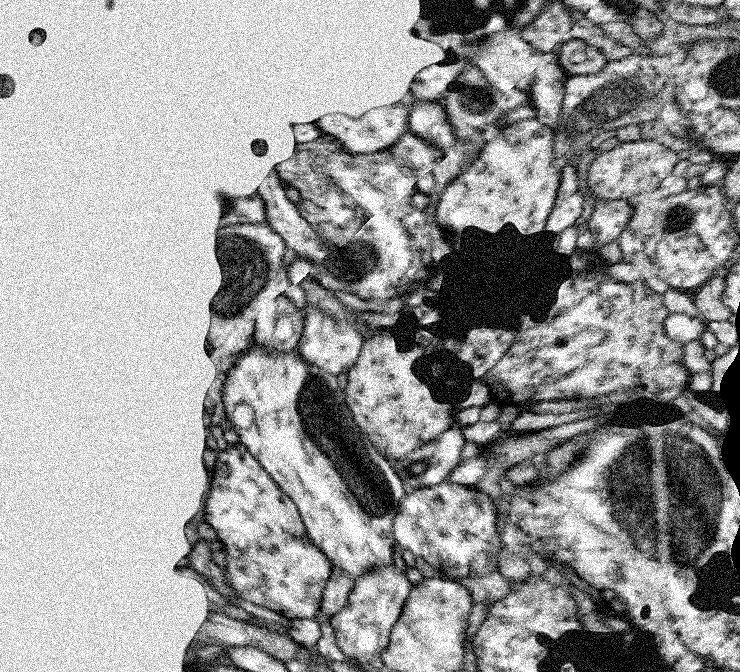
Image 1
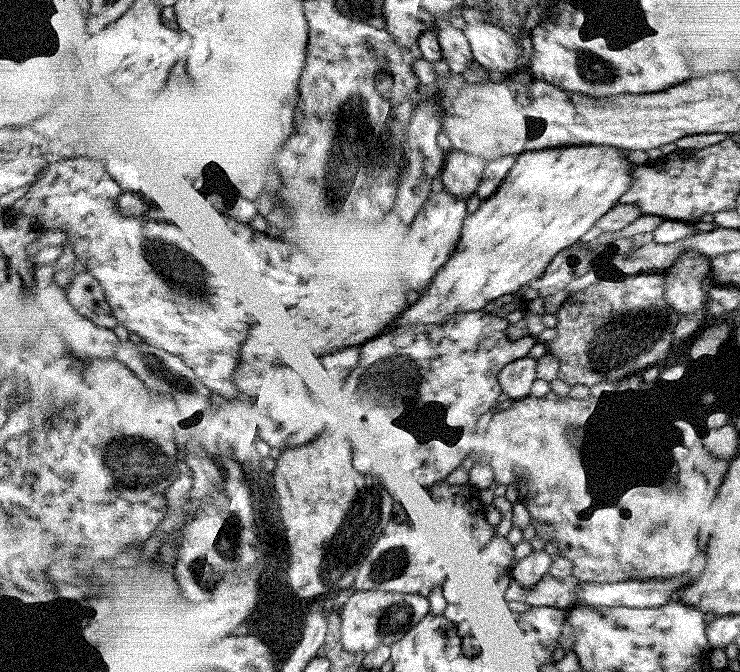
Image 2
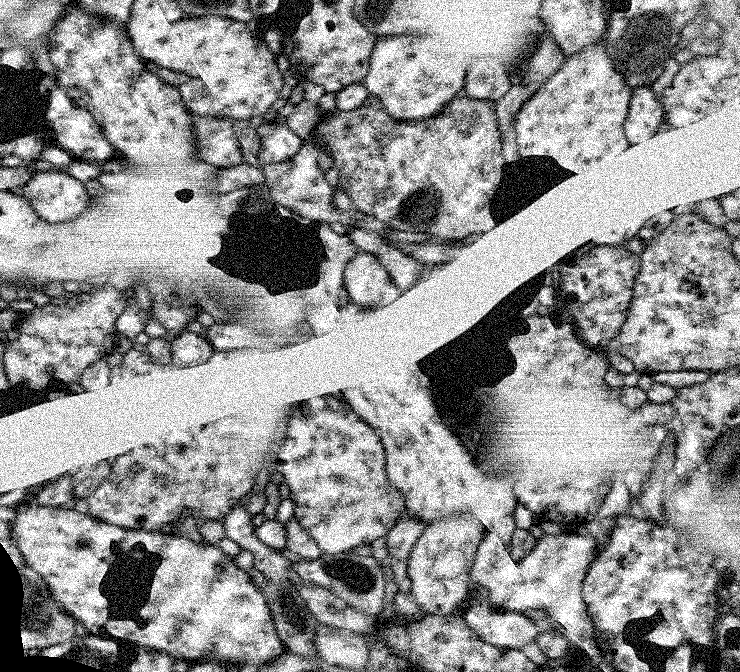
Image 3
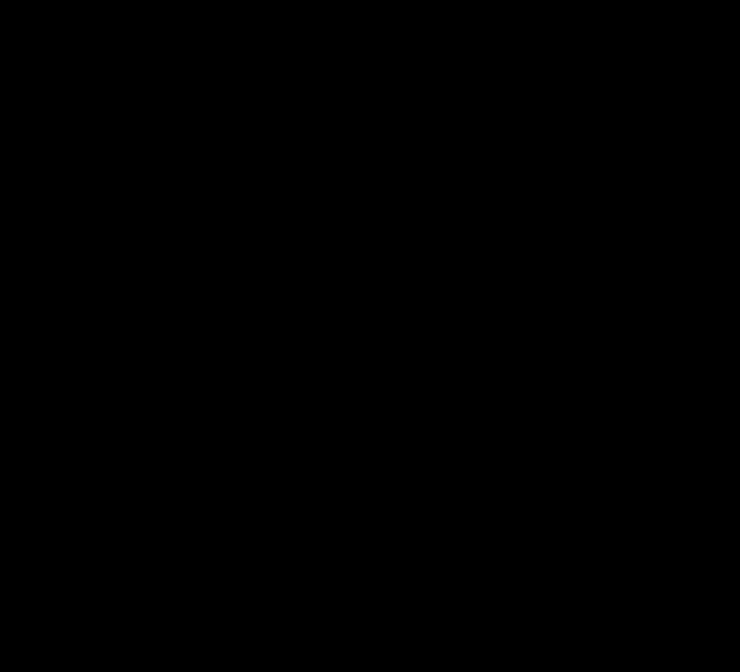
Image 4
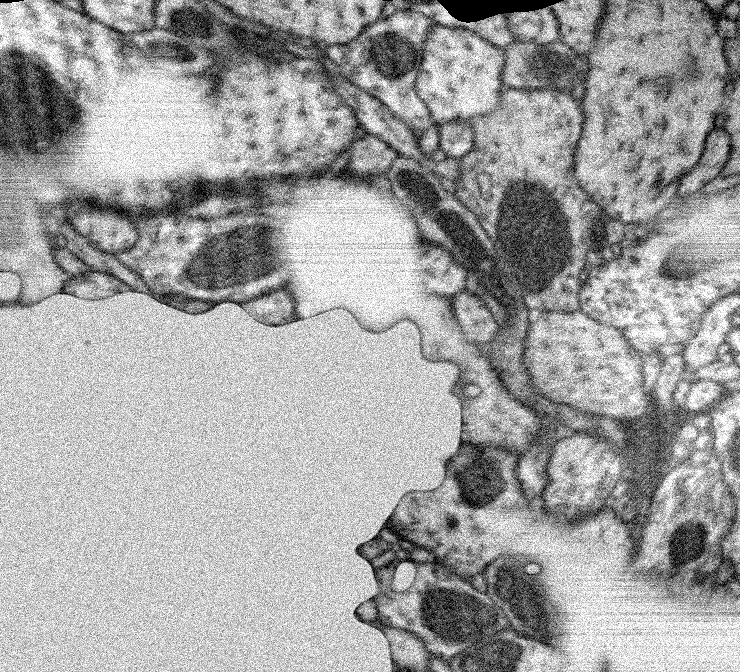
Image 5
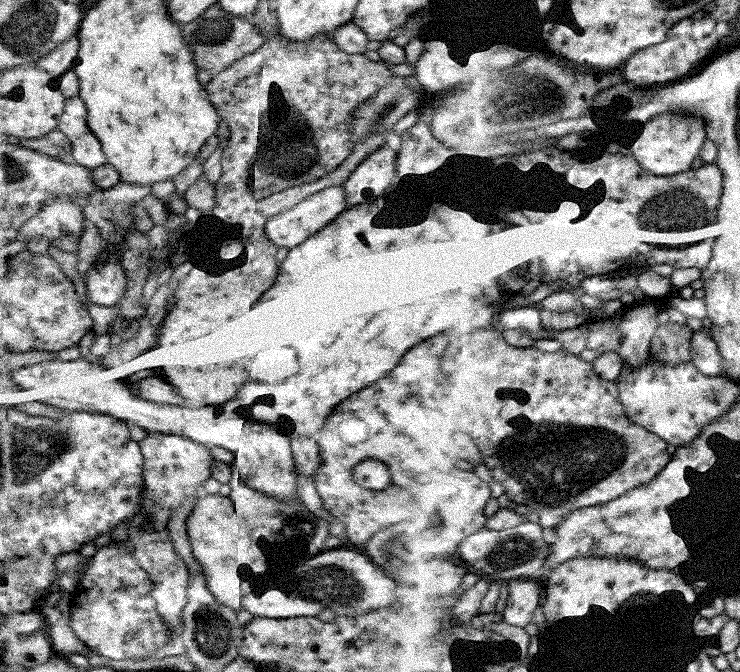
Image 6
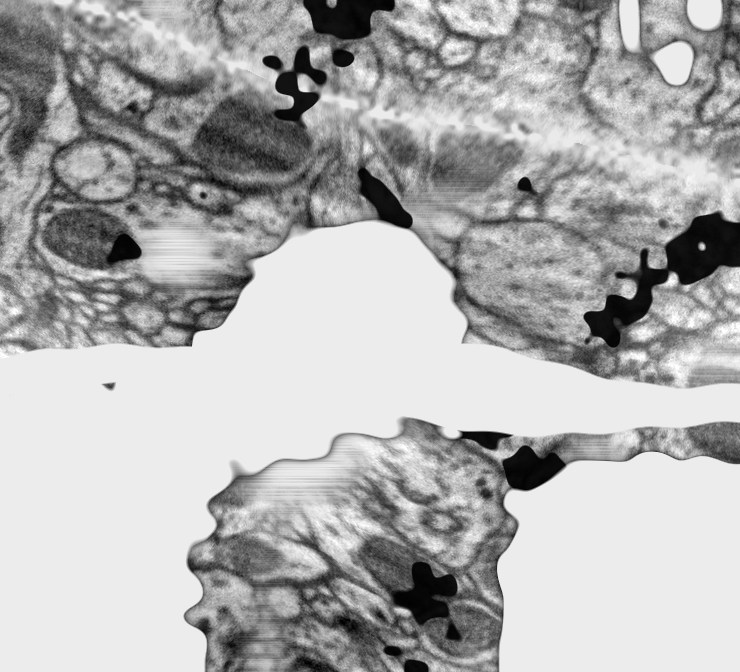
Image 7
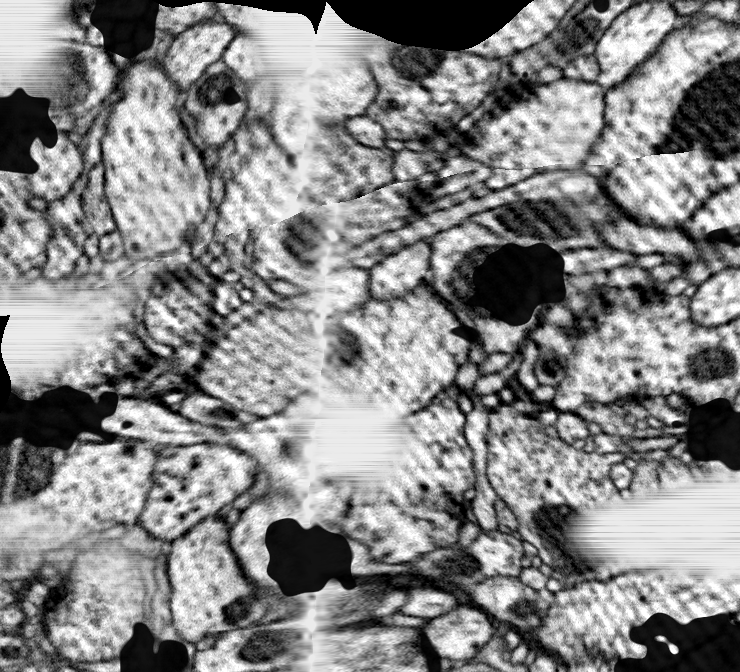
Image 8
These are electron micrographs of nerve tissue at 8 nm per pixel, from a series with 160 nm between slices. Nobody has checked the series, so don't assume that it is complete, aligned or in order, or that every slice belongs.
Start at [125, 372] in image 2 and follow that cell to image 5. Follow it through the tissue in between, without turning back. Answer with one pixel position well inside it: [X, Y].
[703, 393]

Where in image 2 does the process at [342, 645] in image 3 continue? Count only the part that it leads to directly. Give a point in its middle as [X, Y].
[498, 559]

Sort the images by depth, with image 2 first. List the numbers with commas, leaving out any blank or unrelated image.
2, 5, 7, 6, 8, 1, 3

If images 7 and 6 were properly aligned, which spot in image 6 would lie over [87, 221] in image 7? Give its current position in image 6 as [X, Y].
[666, 198]

